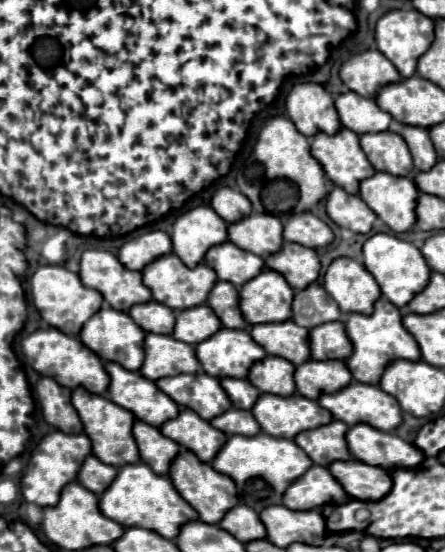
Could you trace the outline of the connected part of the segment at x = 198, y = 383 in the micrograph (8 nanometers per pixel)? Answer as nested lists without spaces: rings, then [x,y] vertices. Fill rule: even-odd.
[[[204,371],[194,375],[174,375],[158,379],[156,385],[172,397],[178,405],[196,411],[202,419],[214,419],[232,407],[228,393],[222,389],[220,379]]]

